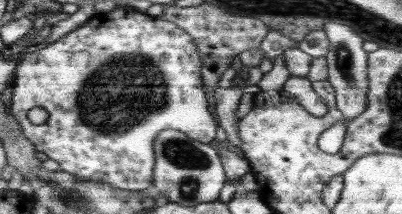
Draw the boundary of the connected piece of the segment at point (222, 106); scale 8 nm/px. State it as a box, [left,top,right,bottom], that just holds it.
[213,85,243,150]

